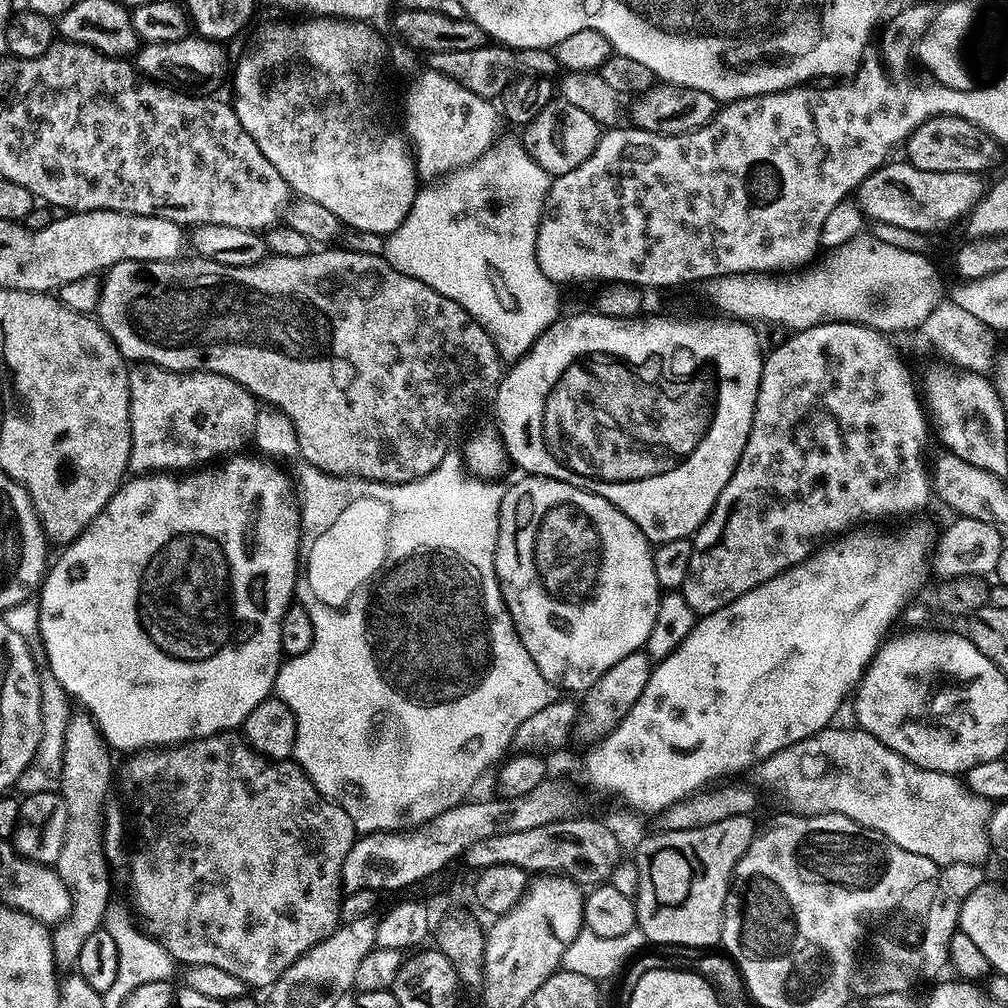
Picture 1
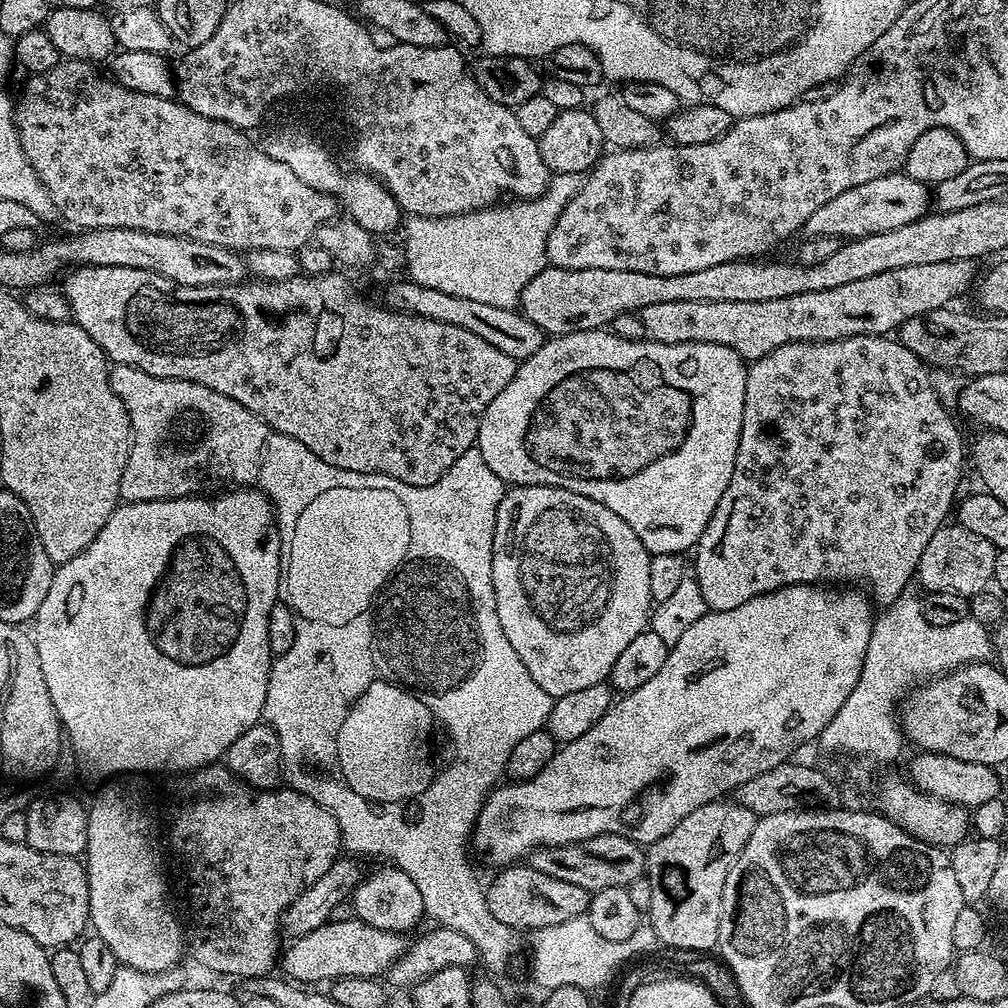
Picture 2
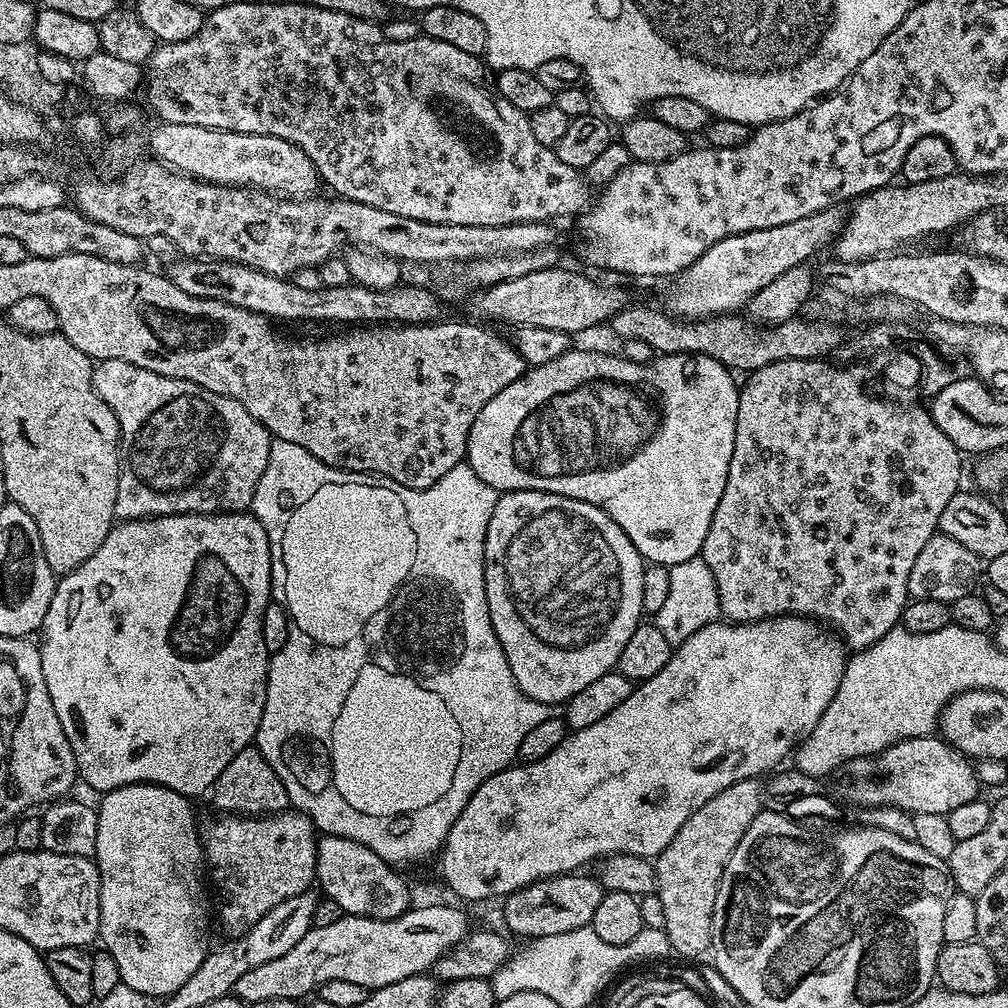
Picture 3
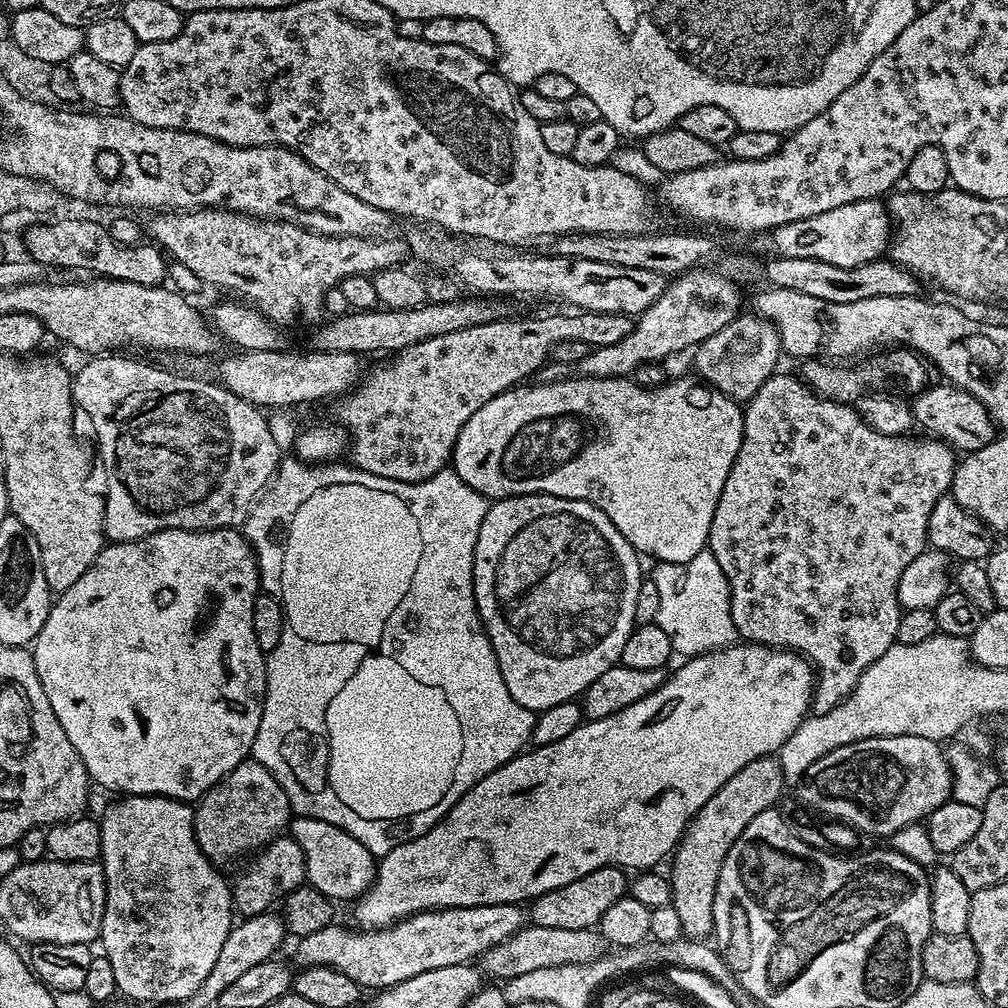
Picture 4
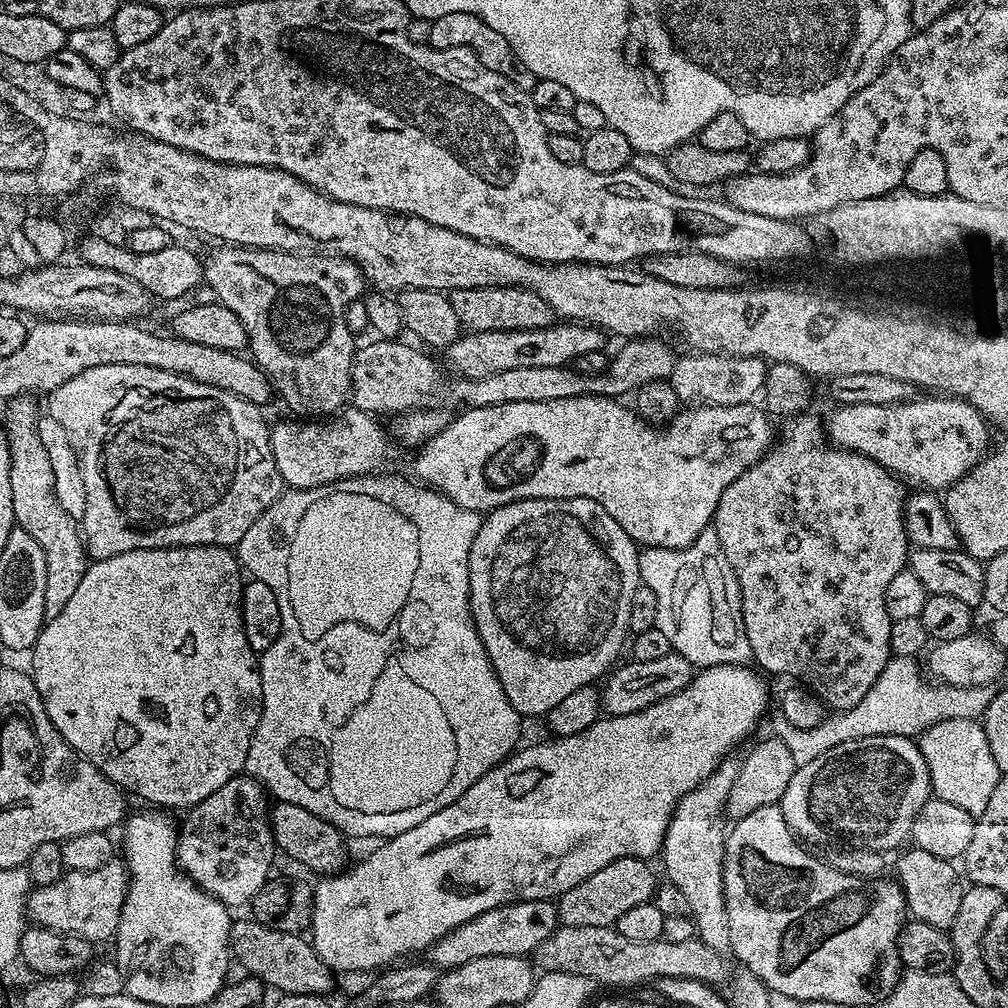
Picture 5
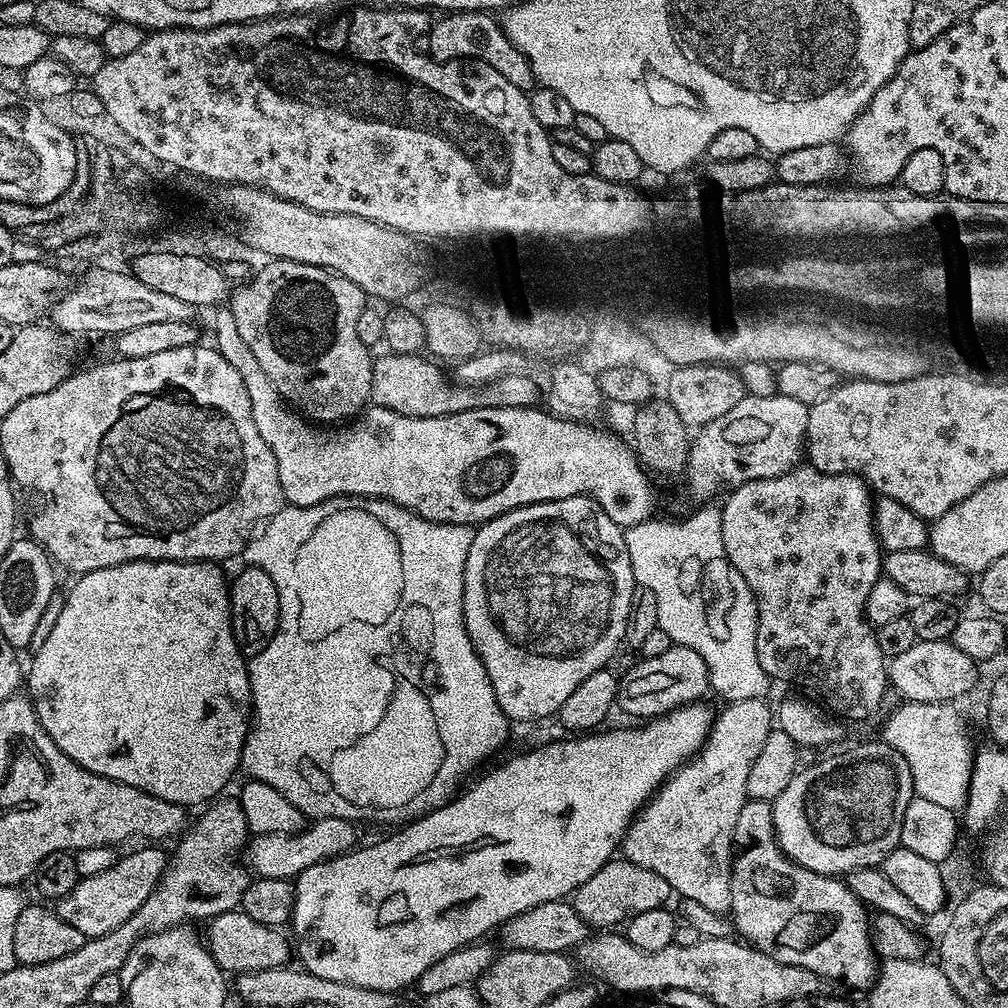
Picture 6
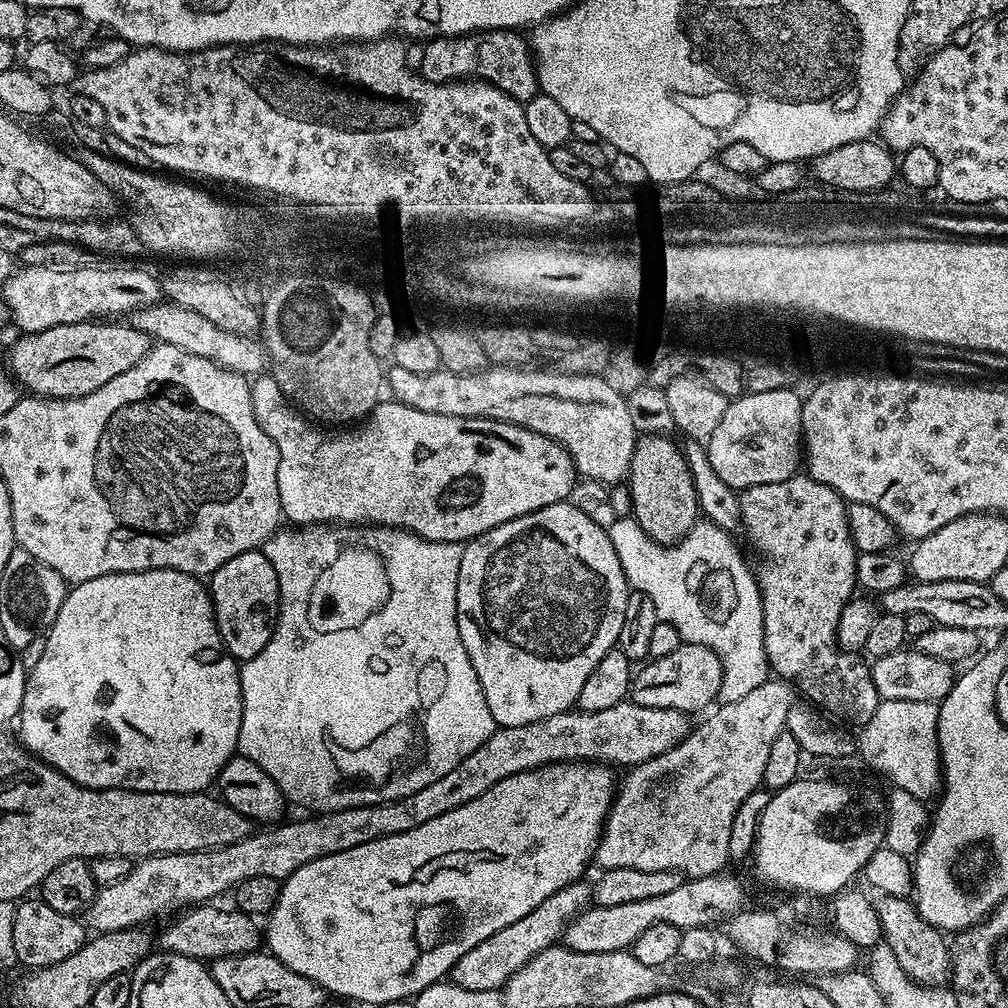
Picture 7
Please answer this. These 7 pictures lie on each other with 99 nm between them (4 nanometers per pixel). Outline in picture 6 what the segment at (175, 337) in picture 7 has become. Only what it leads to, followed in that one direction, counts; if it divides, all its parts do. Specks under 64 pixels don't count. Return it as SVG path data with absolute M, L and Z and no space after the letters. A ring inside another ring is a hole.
M92 270L77 288L76 285L69 287L52 307L51 327L73 337L108 335L111 337L126 330L134 330L134 326L193 319L193 305L181 302L170 294L150 290L150 286L146 286L146 282L142 282L134 274L128 273L127 276L126 273L118 271L120 270Z

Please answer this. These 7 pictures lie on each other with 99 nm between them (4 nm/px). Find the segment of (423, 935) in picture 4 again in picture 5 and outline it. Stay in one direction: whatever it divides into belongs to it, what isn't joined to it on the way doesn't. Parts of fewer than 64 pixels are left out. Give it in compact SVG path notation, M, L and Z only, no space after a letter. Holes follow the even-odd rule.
M519 900L513 904L503 904L494 910L486 910L472 918L462 926L450 930L450 934L432 945L430 949L431 963L437 969L457 968L474 958L490 958L491 956L523 956L535 953L546 938L550 938L560 924L560 916L556 912L555 903L551 900Z

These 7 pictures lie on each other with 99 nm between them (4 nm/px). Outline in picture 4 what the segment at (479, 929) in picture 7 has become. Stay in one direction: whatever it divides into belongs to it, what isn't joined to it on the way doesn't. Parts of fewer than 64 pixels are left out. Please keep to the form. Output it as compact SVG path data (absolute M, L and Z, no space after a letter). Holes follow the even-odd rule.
M737 642L731 644L729 648L719 648L713 652L704 652L700 656L693 656L685 659L684 664L676 673L669 675L665 679L664 685L658 690L654 690L654 694L646 694L646 698L638 698L638 702L634 702L630 706L626 706L626 710L618 710L618 714L610 714L606 718L598 718L597 720L585 719L574 730L570 730L570 734L566 734L566 738L561 738L558 742L550 742L549 744L541 744L533 747L531 750L525 750L520 755L514 757L510 762L506 762L502 766L498 766L498 770L494 770L490 774L486 774L474 785L469 792L462 794L462 798L457 804L454 804L449 812L439 820L426 834L422 834L418 838L414 838L410 842L402 842L398 846L394 846L394 850L390 850L384 856L379 857L376 865L376 878L372 881L370 887L365 890L363 896L355 901L356 908L355 923L361 929L365 928L389 928L395 924L397 920L405 920L407 916L413 916L419 912L432 912L435 908L461 908L462 906L490 906L491 904L520 904L521 902L531 902L537 896L546 894L550 890L558 890L558 886L570 886L570 882L578 882L578 878L586 878L586 874L590 874L599 868L607 868L615 866L625 870L631 868L642 868L638 870L652 870L669 859L675 852L677 844L680 843L680 837L684 835L685 828L688 823L698 814L698 810L702 806L706 806L706 802L710 802L710 798L714 798L714 794L718 794L718 790L722 790L722 786L726 786L726 782L730 782L730 778L734 778L734 774L738 774L742 770L742 766L746 766L750 762L754 762L763 756L770 756L779 753L780 747L786 742L786 738L790 738L790 734L794 734L794 730L798 730L798 726L809 715L812 702L814 699L814 689L818 683L817 677L814 675L814 665L812 661L801 656L799 652L789 652L778 648L767 648L765 644L749 644L747 642Z

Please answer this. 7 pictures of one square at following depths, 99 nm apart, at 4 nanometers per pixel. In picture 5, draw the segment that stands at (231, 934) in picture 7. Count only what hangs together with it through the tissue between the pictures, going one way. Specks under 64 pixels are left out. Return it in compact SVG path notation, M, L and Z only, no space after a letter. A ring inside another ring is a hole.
M237 919L232 926L231 955L245 969L249 976L255 976L269 989L277 988L277 993L285 996L310 994L327 997L332 988L334 973L318 958L311 943L303 935L282 930L263 928L257 920Z

